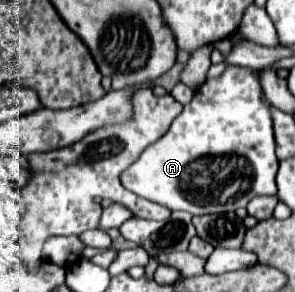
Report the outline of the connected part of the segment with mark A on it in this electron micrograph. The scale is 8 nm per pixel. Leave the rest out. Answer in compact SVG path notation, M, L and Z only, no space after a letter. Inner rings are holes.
M228 65L226 71L216 77L216 79L208 79L204 85L200 85L196 89L196 95L194 99L184 105L184 111L172 121L168 133L164 137L160 137L156 143L152 143L150 147L146 147L146 151L140 155L140 159L130 165L124 175L122 175L122 185L126 189L130 189L132 193L144 197L144 199L150 199L150 201L156 201L156 203L162 203L166 207L170 207L172 211L188 211L192 215L206 215L206 213L228 213L228 211L236 211L238 207L246 207L250 199L258 197L258 195L276 195L278 189L276 189L276 171L278 171L278 159L276 159L276 153L274 153L274 131L272 131L272 119L270 119L270 111L268 111L268 105L260 99L260 81L254 77L252 69L248 67L234 67L234 65Z

